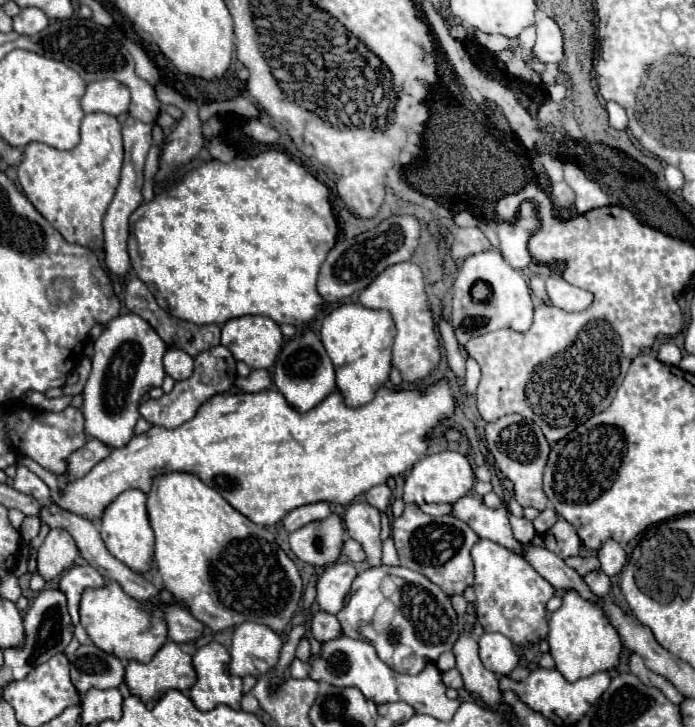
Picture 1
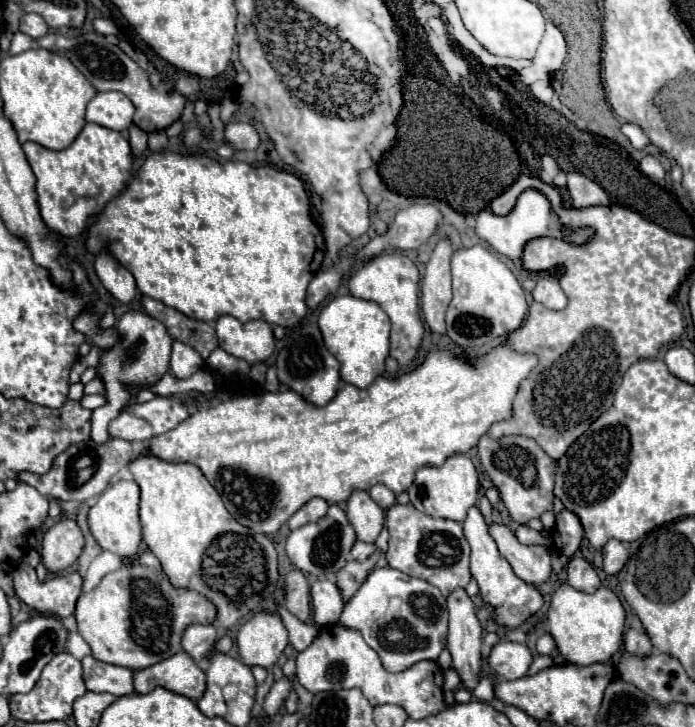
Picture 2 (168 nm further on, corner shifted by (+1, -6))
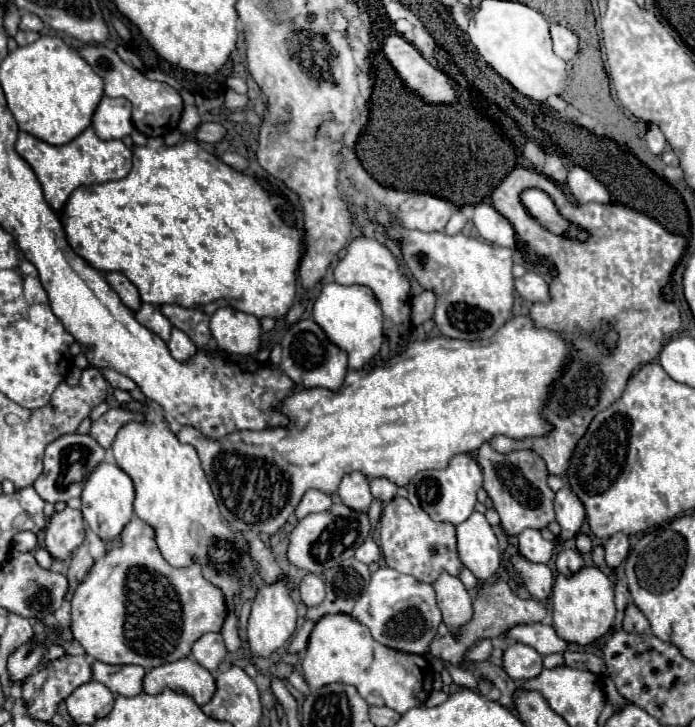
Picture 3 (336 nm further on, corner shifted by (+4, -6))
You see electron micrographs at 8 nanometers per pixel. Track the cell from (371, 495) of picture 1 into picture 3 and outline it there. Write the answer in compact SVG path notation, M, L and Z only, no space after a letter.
M371 479L369 487L371 487L371 495L375 499L379 499L381 503L391 501L395 497L395 491L397 491L397 485L387 481L387 479Z

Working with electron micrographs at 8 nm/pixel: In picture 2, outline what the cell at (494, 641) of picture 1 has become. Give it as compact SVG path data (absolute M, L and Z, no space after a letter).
M504 641L492 649L488 663L490 663L490 669L498 677L520 679L528 673L530 665L532 665L532 653L524 643Z

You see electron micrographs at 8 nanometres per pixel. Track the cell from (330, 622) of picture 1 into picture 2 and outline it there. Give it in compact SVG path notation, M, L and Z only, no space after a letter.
M294 569L286 573L284 579L284 605L302 623L312 623L310 619L310 587L302 571Z

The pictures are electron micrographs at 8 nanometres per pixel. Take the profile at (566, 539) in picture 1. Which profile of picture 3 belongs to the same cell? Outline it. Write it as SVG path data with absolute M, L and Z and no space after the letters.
M567 487L555 493L555 513L557 513L557 523L561 527L559 541L575 539L585 521L585 509L581 501Z

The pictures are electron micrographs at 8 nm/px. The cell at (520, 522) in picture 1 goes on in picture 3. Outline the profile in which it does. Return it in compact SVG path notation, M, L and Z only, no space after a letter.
M525 529L519 535L519 551L533 563L547 563L553 557L555 541L547 541L537 529Z

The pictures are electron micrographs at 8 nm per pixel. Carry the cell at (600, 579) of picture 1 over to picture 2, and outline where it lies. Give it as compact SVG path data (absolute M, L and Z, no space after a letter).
M572 557L570 563L566 565L566 573L568 573L568 583L578 591L594 593L594 589L598 589L600 585L594 567L582 557Z

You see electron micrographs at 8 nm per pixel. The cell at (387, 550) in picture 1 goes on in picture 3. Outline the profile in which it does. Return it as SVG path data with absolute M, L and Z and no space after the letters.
M373 501L371 507L369 507L369 517L371 517L371 533L369 535L375 535L377 533L377 525L379 525L379 515L381 515L381 501Z

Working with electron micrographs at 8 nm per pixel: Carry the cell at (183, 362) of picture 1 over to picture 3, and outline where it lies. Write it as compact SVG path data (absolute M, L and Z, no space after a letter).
M173 329L171 333L171 339L167 343L171 355L177 359L177 361L189 361L191 357L195 357L197 353L197 347L193 345L193 341L179 329Z

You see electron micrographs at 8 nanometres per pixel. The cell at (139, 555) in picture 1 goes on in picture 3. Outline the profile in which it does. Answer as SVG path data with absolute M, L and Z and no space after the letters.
M113 461L99 463L97 469L85 481L83 495L81 495L81 501L83 501L81 513L83 513L85 525L103 541L117 541L119 533L123 533L127 521L131 521L133 517L133 497L135 497L135 491L133 491L131 477Z

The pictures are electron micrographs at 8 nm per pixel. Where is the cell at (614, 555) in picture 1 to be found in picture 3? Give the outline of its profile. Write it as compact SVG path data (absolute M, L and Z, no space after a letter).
M615 533L605 541L605 563L609 567L619 567L629 553L629 539L625 533Z

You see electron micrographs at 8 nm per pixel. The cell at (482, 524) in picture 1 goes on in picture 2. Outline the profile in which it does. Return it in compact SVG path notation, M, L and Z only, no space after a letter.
M490 523L490 535L494 537L500 555L506 557L506 561L522 581L526 581L528 585L540 585L550 579L550 555L544 547L522 545L506 525Z

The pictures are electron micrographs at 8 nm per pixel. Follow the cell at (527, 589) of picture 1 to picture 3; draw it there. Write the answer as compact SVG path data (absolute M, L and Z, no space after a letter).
M473 511L471 517L467 521L463 521L457 527L457 549L459 549L459 559L463 561L463 565L479 579L479 581L487 581L491 579L499 565L501 565L501 551L499 551L499 543L495 537L493 527L489 525L489 521L485 519L483 513Z

